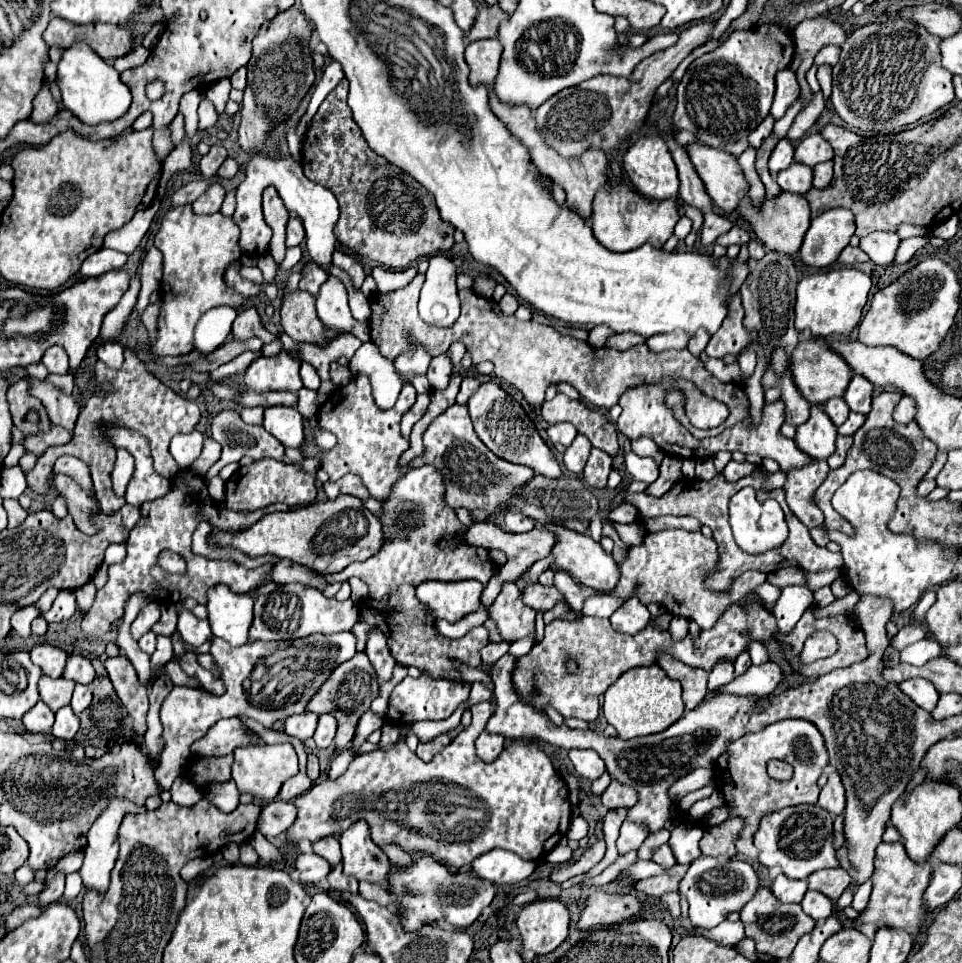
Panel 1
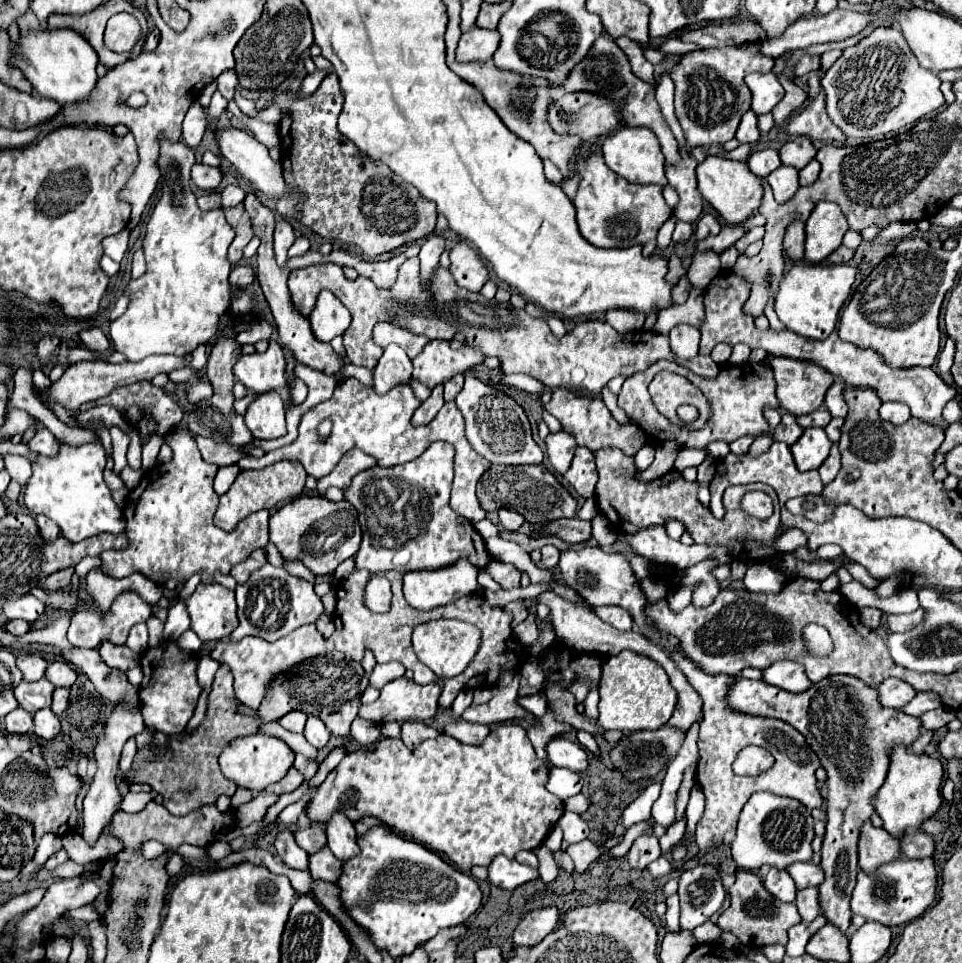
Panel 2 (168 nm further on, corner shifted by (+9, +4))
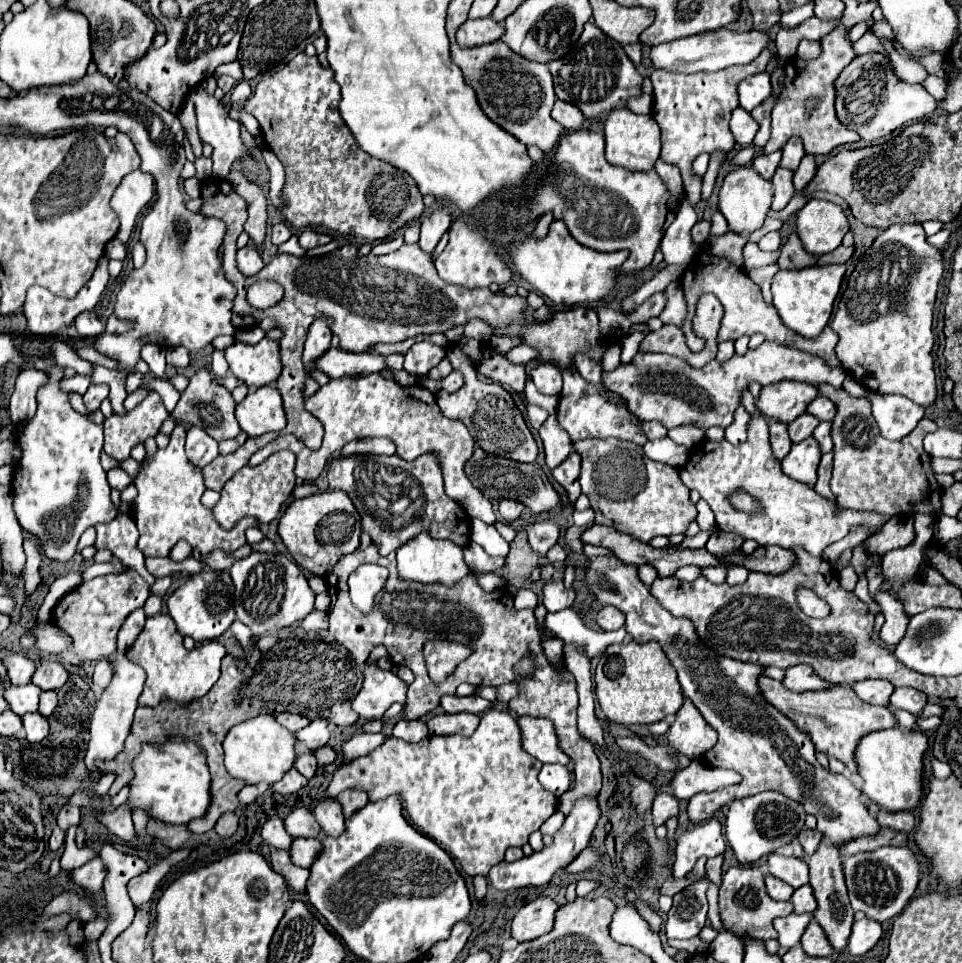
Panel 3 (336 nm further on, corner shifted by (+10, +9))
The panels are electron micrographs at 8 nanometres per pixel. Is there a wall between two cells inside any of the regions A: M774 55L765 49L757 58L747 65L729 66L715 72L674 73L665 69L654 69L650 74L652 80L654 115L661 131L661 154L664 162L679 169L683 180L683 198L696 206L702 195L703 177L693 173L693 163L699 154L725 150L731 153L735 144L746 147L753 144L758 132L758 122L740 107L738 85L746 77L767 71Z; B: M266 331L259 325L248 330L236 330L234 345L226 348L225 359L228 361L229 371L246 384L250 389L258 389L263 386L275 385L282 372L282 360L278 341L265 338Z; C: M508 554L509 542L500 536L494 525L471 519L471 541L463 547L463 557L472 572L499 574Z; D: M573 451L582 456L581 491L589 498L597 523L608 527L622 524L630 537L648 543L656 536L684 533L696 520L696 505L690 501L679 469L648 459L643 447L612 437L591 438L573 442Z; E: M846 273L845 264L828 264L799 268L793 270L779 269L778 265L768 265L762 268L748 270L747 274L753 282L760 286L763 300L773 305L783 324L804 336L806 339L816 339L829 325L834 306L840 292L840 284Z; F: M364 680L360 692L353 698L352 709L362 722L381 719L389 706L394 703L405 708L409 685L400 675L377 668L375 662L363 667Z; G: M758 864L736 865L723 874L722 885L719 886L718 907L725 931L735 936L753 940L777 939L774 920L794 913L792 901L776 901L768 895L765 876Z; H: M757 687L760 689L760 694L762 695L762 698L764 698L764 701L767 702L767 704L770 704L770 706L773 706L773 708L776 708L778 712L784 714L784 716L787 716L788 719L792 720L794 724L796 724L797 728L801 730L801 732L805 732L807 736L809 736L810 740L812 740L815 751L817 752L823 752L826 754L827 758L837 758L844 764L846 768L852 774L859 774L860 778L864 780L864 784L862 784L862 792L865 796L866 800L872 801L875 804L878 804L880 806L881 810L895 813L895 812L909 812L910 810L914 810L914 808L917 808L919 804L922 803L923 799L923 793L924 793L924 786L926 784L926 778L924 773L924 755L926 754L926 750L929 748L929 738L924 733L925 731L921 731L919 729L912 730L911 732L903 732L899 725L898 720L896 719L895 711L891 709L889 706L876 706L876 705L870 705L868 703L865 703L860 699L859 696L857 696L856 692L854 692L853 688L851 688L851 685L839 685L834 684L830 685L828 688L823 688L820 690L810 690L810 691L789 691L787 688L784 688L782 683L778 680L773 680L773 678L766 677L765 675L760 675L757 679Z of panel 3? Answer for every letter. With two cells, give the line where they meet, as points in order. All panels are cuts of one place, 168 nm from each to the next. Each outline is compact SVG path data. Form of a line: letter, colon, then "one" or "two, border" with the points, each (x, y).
A: two, border (739, 106), (731, 112), (728, 123), (732, 138), (736, 143)
B: two, border (264, 338), (252, 344), (237, 341)
C: two, border (470, 541), (477, 543), (493, 557), (504, 559)
D: one
E: two, border (779, 269), (771, 280), (770, 292), (773, 304)
F: one
G: one
H: two, border (898, 727), (870, 731), (859, 741), (856, 746), (858, 773)

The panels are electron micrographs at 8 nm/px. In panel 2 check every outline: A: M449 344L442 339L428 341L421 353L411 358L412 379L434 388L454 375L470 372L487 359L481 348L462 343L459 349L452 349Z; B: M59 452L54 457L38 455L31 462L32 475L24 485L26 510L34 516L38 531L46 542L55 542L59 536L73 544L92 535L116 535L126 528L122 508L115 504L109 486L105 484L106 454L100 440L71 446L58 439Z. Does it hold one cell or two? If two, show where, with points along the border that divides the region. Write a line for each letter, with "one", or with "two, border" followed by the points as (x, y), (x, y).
A: one
B: two, border (34, 516), (45, 514), (58, 527), (60, 535)

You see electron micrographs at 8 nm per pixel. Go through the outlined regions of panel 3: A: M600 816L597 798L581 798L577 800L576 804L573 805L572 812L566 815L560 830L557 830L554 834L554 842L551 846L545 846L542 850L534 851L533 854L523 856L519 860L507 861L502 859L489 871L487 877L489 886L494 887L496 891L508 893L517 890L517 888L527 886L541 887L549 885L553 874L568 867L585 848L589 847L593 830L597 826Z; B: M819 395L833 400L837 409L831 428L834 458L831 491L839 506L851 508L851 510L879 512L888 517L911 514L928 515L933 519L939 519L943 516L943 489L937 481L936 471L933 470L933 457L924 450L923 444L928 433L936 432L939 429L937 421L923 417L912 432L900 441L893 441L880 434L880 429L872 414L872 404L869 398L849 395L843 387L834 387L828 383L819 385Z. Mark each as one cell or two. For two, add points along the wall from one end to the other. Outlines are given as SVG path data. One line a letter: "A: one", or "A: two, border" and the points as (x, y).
A: one
B: one

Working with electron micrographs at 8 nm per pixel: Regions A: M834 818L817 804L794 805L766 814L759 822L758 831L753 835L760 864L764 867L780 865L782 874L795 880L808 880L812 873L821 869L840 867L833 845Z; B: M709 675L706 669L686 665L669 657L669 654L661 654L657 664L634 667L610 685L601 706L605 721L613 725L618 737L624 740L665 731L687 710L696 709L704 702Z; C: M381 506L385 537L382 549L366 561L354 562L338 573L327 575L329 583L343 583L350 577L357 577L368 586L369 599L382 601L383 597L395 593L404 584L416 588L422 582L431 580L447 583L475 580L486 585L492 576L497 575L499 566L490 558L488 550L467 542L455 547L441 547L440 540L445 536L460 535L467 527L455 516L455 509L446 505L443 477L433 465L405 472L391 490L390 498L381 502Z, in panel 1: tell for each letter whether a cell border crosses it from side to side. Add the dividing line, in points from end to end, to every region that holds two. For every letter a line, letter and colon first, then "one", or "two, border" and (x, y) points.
A: one
B: two, border (657, 663), (671, 678), (676, 679), (680, 683), (681, 698), (686, 710)
C: one

